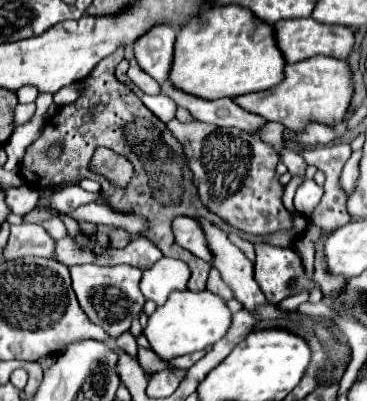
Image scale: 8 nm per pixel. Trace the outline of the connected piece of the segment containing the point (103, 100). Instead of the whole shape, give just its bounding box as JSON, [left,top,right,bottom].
[20,47,220,291]

